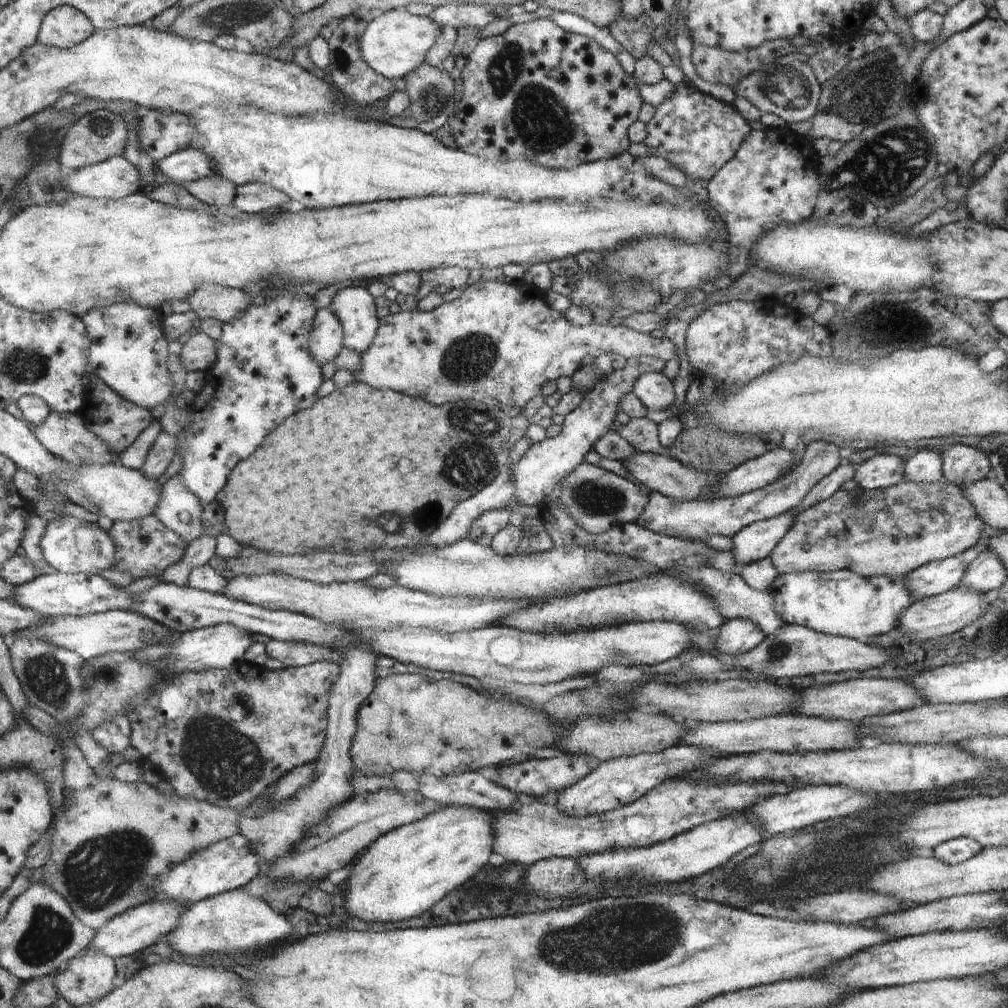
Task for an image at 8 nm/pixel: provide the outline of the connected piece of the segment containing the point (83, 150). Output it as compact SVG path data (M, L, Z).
M102 109L86 114L81 120L70 126L63 135L62 144L58 145L61 150L62 166L69 171L78 171L80 168L100 164L116 156L124 156L130 136L128 122L124 122L124 117L125 115Z

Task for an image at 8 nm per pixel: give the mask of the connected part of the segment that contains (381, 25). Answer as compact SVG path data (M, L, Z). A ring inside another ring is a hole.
M405 8L376 13L373 20L366 26L360 38L361 58L376 72L388 80L405 78L406 74L414 72L420 64L425 63L425 57L430 48L437 43L441 35L441 26L425 16L409 14Z

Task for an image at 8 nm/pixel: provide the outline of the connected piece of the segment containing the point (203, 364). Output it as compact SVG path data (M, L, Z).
M200 331L183 346L181 358L187 372L207 373L218 363L217 341Z

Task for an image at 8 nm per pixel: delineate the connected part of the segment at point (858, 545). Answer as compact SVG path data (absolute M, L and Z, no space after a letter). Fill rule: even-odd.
M904 481L894 487L874 491L857 487L852 491L838 490L827 500L802 510L796 516L789 533L768 558L772 560L772 566L779 575L851 569L864 577L907 576L934 560L943 560L969 551L980 542L984 524L972 502L957 485Z

